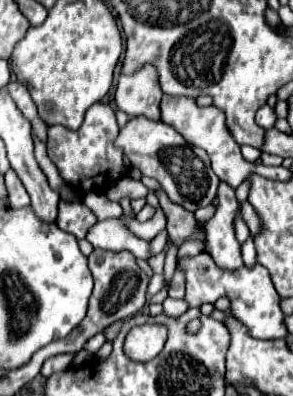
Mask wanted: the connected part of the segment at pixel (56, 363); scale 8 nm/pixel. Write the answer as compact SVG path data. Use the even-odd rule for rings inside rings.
M74 353L54 355L54 357L50 357L50 359L44 361L40 373L42 373L44 377L48 377L48 375L52 375L54 371L64 371L64 369L66 369L66 363L72 363L72 361L74 361Z

